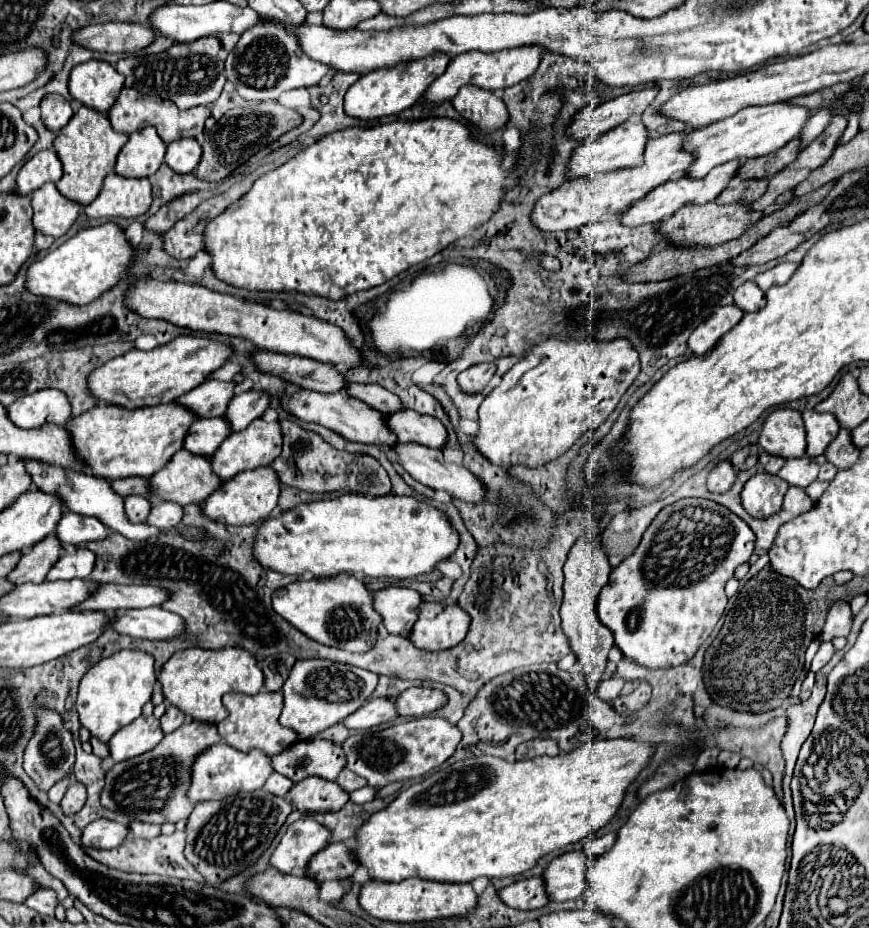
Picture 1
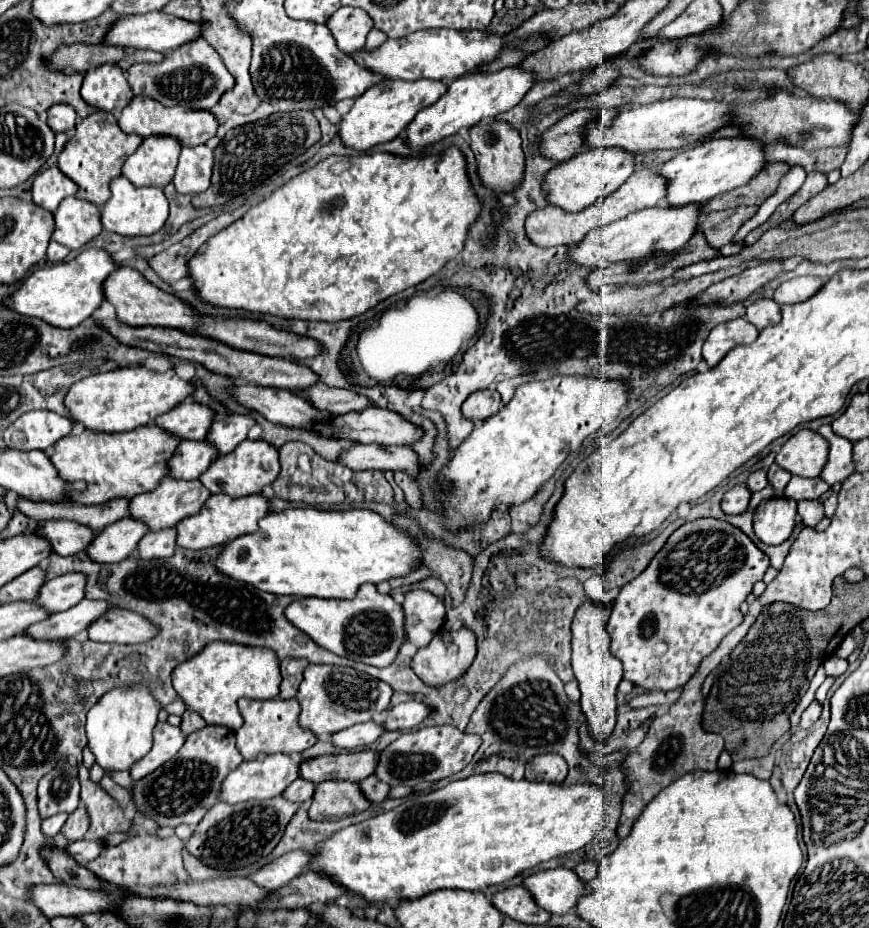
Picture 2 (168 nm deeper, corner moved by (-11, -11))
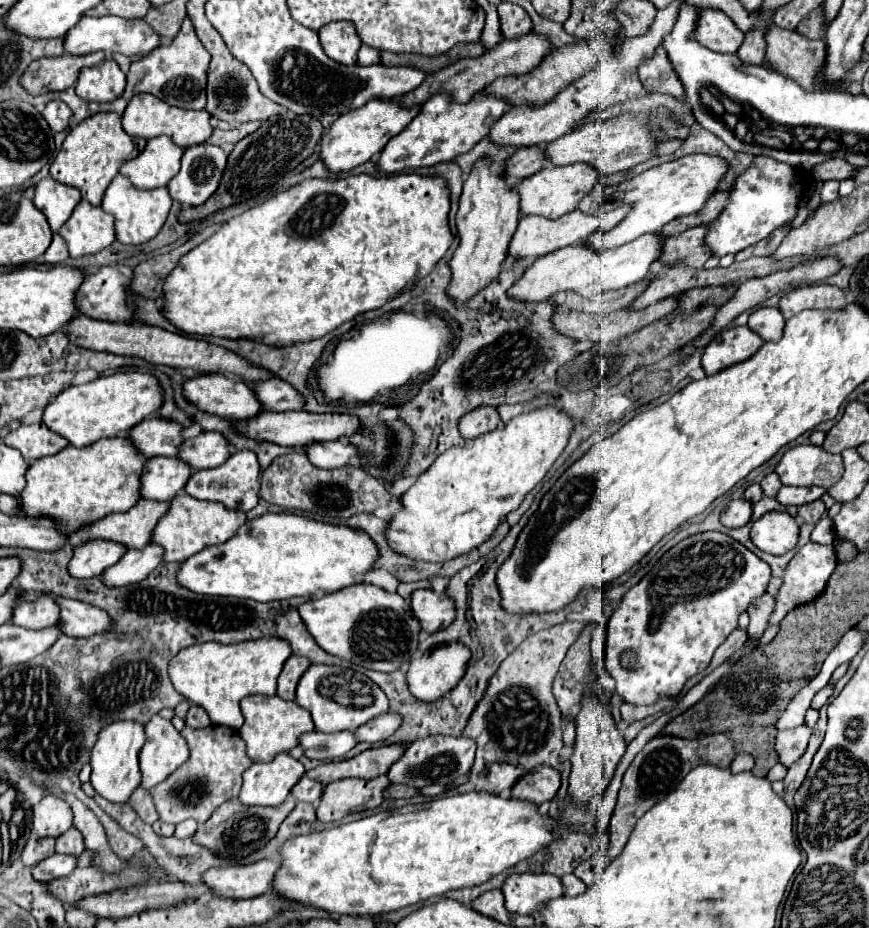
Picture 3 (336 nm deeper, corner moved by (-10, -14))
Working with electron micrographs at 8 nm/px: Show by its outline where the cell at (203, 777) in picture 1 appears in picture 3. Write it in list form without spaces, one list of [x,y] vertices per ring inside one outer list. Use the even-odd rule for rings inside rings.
[[[277,754],[271,762],[251,764],[243,772],[237,800],[247,806],[277,806],[287,798],[303,772],[303,764],[289,754]]]

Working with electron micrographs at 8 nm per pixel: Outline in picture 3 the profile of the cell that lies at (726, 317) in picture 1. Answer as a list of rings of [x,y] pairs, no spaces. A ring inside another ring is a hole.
[[[733,326],[725,328],[711,340],[703,352],[701,366],[707,372],[707,376],[747,360],[751,354],[755,354],[761,348],[763,340],[749,330],[749,326]]]

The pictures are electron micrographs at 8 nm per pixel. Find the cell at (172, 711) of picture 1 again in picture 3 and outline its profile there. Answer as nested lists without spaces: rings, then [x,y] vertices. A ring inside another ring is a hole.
[[[191,706],[187,716],[185,716],[185,724],[191,728],[207,728],[207,726],[211,726],[211,720],[203,708]]]

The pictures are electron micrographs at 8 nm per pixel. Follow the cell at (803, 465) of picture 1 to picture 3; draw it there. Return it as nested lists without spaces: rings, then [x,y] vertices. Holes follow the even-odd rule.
[[[783,486],[777,494],[777,500],[783,506],[801,506],[801,504],[809,504],[819,500],[825,494],[823,488],[795,488],[795,486]]]

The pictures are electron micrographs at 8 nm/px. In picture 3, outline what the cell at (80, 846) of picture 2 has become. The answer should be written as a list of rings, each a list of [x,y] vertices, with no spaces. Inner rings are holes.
[[[53,854],[45,860],[41,860],[39,864],[35,864],[33,876],[35,876],[35,880],[51,882],[51,880],[57,880],[57,878],[63,878],[63,876],[71,874],[75,868],[77,868],[77,856]]]

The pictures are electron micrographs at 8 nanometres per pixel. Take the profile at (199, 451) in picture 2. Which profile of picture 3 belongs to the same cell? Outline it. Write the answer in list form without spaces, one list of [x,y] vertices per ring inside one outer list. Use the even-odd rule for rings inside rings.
[[[157,456],[155,460],[147,460],[143,474],[141,474],[141,498],[149,500],[173,500],[187,484],[191,476],[191,466],[183,462],[181,458],[167,458],[167,456]]]

